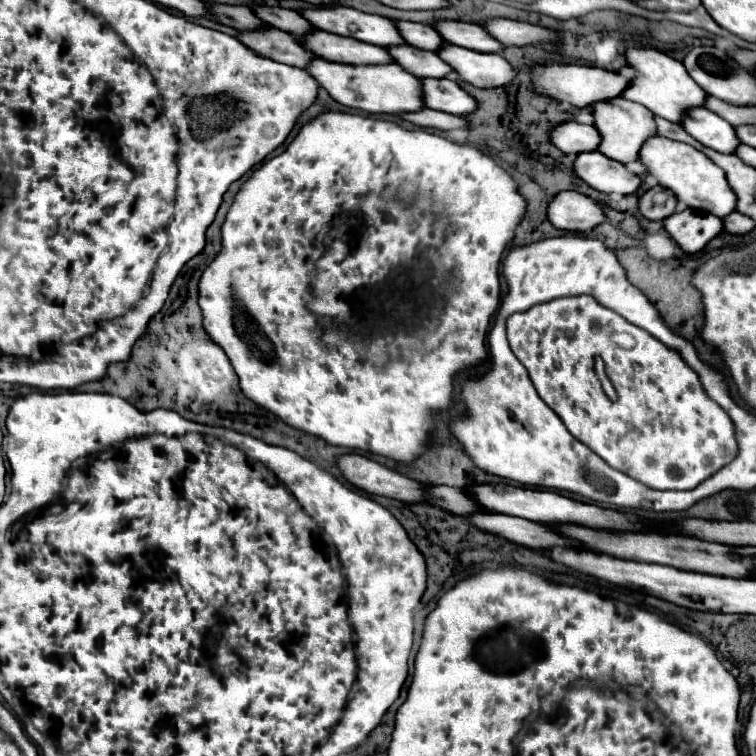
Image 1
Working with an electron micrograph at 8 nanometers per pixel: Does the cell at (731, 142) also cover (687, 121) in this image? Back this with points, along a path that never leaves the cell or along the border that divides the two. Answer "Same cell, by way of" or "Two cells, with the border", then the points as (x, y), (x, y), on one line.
Same cell, by way of (726, 135), (706, 128)

